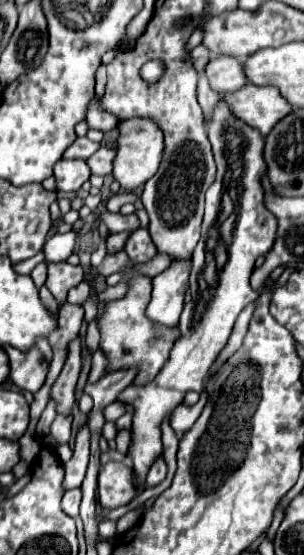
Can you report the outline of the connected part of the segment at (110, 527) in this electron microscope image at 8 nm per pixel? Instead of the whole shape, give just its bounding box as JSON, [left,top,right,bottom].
[98,519,117,538]

